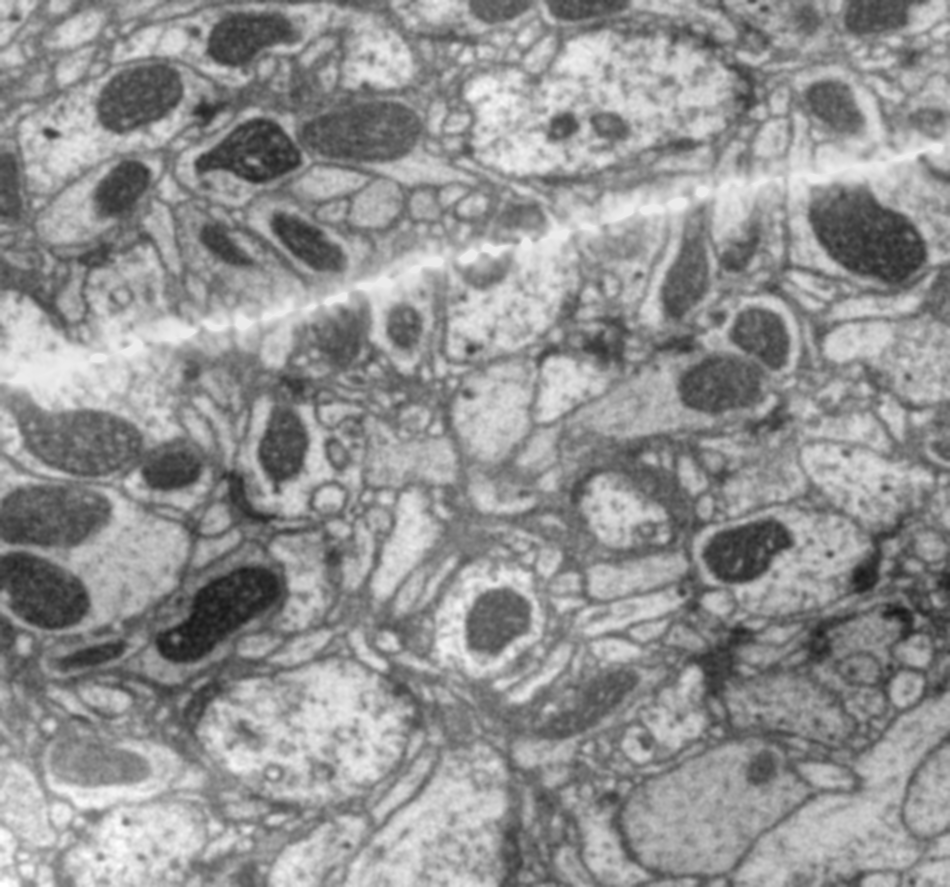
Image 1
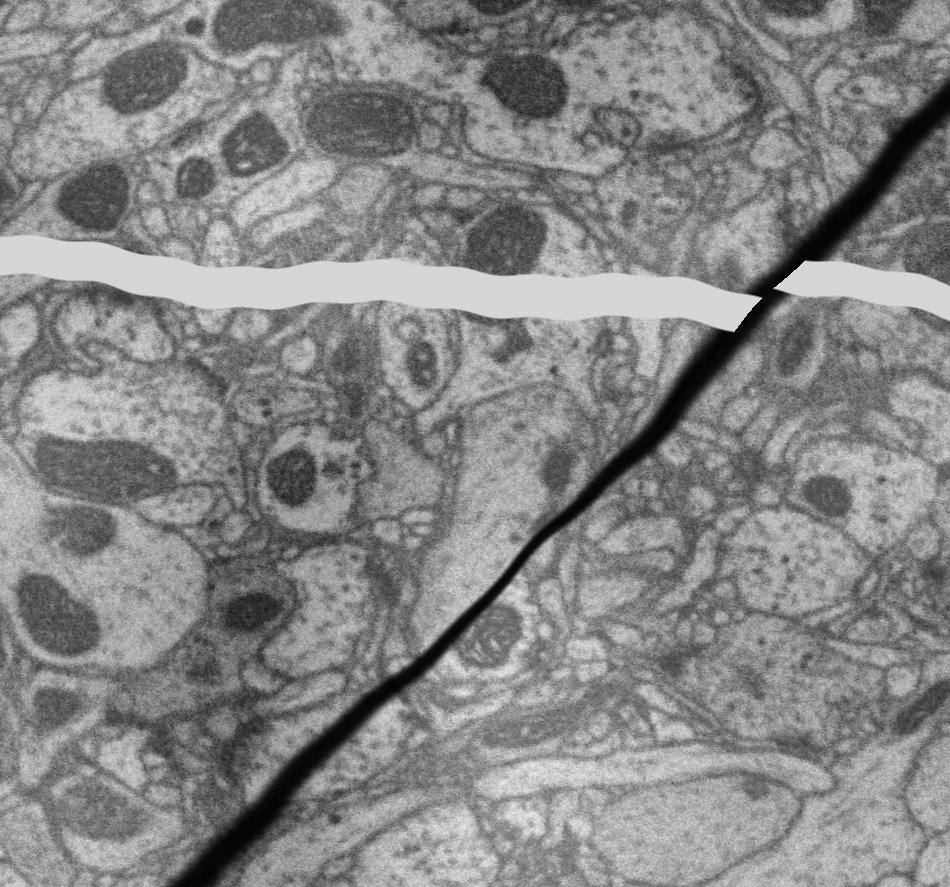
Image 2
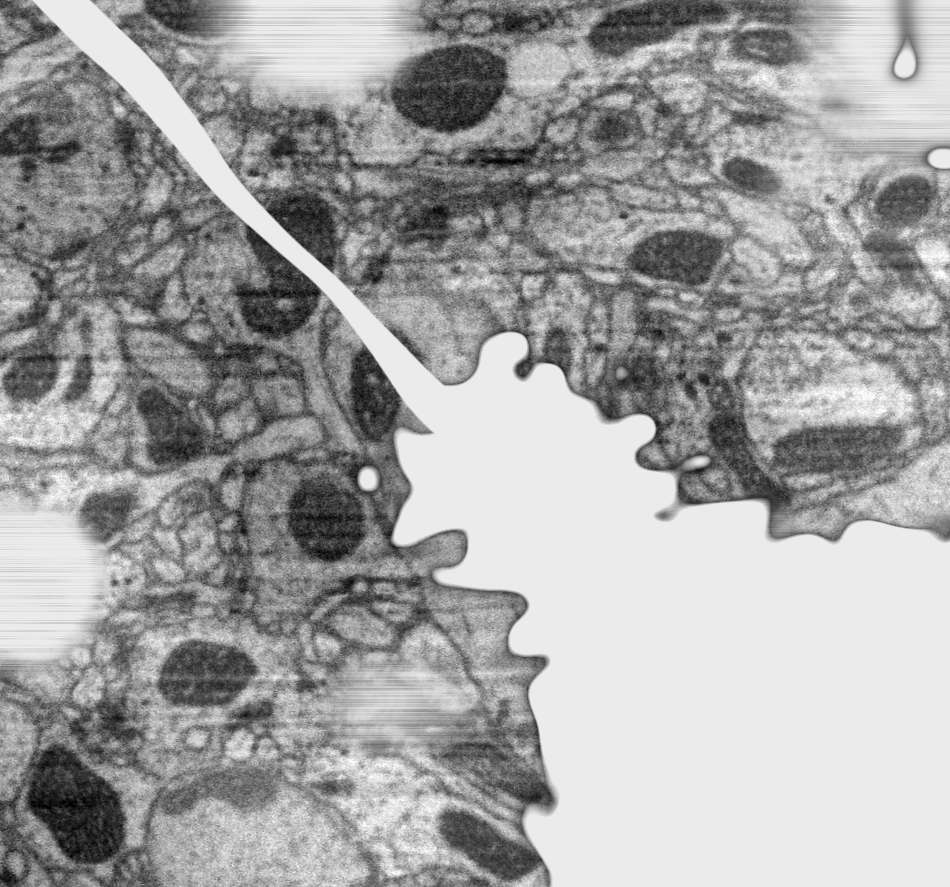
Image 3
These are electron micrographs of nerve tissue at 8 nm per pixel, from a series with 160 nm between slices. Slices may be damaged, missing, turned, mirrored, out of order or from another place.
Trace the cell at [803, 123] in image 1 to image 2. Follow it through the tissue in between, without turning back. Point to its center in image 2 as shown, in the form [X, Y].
[788, 86]

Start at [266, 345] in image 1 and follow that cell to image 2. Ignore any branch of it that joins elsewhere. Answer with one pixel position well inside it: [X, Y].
[299, 356]

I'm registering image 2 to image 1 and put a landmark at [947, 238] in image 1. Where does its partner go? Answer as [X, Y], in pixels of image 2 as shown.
[934, 199]

